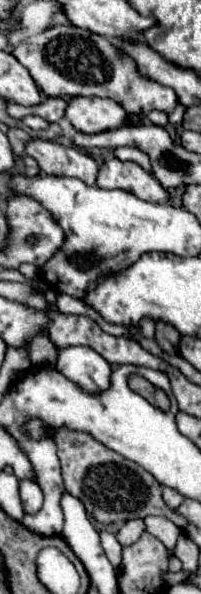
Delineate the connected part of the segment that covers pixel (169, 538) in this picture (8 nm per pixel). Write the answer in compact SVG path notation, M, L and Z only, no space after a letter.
M147 516L147 518L145 518L145 526L147 526L147 530L149 530L155 538L159 538L159 540L165 544L169 556L173 556L177 538L179 538L179 534L181 534L179 526L175 526L175 524L173 524L169 518L165 518L165 516Z

